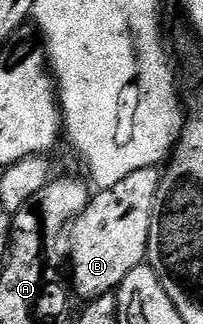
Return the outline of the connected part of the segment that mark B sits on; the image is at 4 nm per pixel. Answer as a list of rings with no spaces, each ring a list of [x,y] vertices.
[[[159,166],[138,169],[138,173],[130,173],[130,177],[118,181],[118,185],[105,191],[97,190],[89,198],[84,212],[76,216],[70,228],[70,287],[75,294],[77,291],[81,295],[81,300],[91,301],[103,295],[113,294],[126,277],[126,273],[130,273],[130,269],[145,266],[148,257],[152,198],[156,196],[161,174]]]

